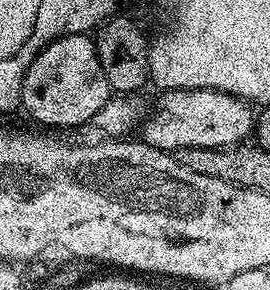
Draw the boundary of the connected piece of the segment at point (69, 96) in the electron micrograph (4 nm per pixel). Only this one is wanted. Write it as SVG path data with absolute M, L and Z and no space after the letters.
M72 34L56 38L36 54L30 64L25 65L22 72L21 107L38 124L47 124L50 128L78 128L81 124L89 125L94 116L112 98L108 78L104 78L104 66L100 66L100 58L96 54L93 39L86 34Z

